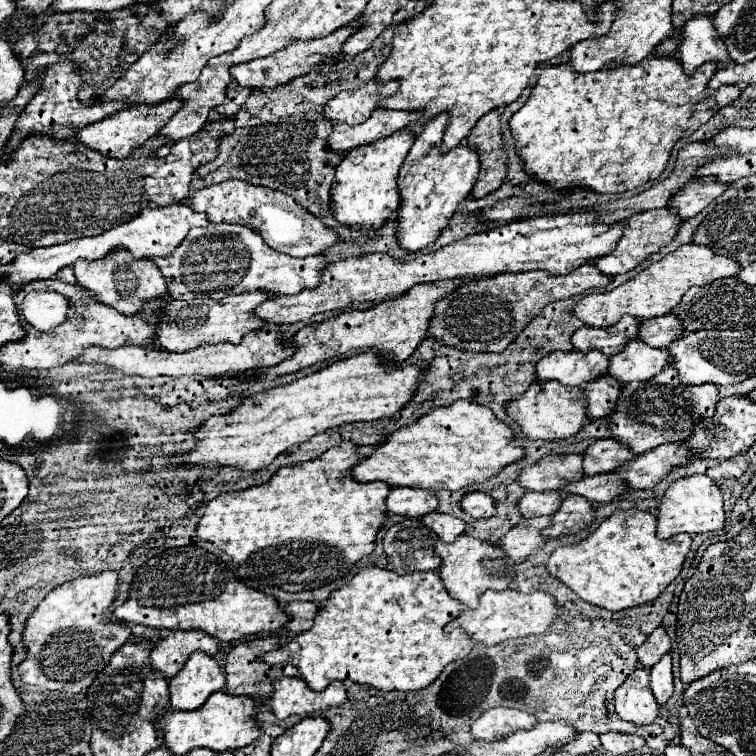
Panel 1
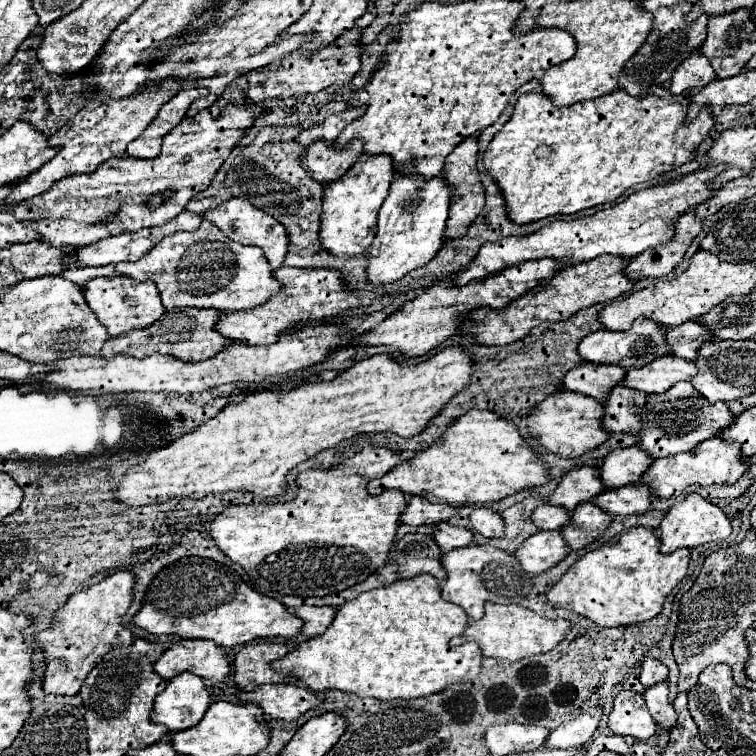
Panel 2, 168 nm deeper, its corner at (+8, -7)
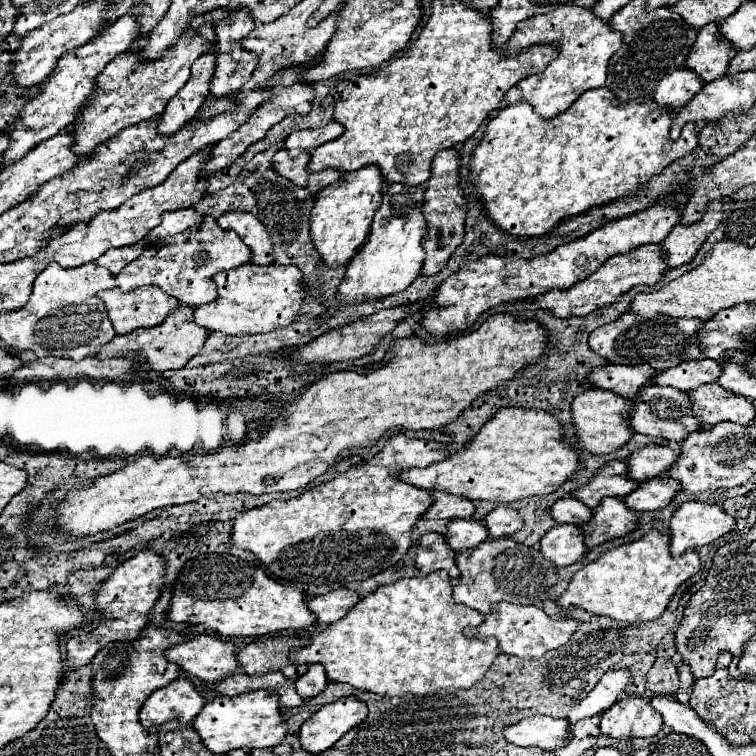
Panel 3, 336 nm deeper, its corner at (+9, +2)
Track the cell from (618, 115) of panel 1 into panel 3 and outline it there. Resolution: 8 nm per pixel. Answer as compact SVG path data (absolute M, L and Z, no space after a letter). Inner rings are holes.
M602 87L602 89L592 89L592 91L586 91L578 101L574 101L574 105L564 111L562 115L554 117L554 119L540 119L532 107L528 107L526 103L518 101L510 107L504 107L494 119L490 119L490 123L486 125L486 131L484 131L484 137L480 141L480 145L474 149L472 157L470 157L470 175L468 175L468 183L474 185L474 191L480 195L480 203L482 207L486 209L486 217L502 231L514 235L514 237L542 237L546 233L550 233L552 229L556 229L562 221L570 219L570 217L576 217L576 215L582 215L594 207L602 207L606 203L612 203L614 199L622 199L622 197L628 197L628 195L634 195L634 191L638 191L642 185L646 185L654 175L660 175L670 163L674 163L676 159L680 157L686 157L690 155L696 145L698 145L698 135L694 131L694 123L688 123L680 135L680 139L672 141L668 139L668 133L670 133L670 123L672 123L672 113L668 109L660 109L654 101L646 101L642 105L622 105L618 103L618 99L614 99L614 95Z

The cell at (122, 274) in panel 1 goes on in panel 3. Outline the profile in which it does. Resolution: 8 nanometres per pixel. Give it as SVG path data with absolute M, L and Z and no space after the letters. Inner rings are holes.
M140 287L136 291L124 293L120 289L108 289L104 295L104 305L108 307L108 317L118 335L132 333L136 329L156 327L174 309L180 307L178 299L164 295L158 287Z

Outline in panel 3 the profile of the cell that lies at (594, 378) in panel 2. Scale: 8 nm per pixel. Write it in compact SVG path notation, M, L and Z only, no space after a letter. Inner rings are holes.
M604 365L592 371L590 383L600 389L614 391L626 399L636 399L646 385L652 385L652 379L658 375L656 369L648 365Z

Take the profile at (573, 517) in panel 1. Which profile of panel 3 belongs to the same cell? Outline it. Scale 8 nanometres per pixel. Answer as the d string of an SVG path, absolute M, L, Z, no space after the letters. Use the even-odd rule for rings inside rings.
M608 497L596 509L592 521L582 525L586 535L586 545L596 547L606 541L618 539L634 531L638 525L638 513L628 509L622 499Z

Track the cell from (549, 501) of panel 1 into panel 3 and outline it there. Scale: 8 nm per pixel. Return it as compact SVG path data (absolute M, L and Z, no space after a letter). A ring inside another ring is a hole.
M566 497L560 499L554 507L552 507L552 517L556 523L574 523L574 525L584 525L592 519L592 509L588 509L582 501L574 499L574 497Z

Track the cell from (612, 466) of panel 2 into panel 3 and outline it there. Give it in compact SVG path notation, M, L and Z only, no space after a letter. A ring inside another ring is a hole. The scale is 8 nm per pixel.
M646 445L638 451L634 451L626 463L628 463L628 475L636 479L638 483L654 479L668 471L676 459L680 457L680 447L668 447L668 445Z

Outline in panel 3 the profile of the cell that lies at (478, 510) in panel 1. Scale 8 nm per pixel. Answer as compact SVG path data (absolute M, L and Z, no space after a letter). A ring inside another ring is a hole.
M496 507L494 511L490 511L490 515L486 517L484 523L486 523L492 539L510 537L524 527L524 521L518 515L518 511L510 509L510 507Z

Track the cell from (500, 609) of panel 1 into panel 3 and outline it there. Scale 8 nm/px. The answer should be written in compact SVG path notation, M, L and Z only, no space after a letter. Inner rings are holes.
M498 603L490 615L486 615L484 623L478 627L468 627L468 637L496 637L500 643L500 653L516 655L516 657L542 657L550 649L558 649L564 643L570 641L572 633L576 631L578 621L576 619L564 619L556 621L550 619L542 609L538 607L524 607L524 605L512 605L512 603Z

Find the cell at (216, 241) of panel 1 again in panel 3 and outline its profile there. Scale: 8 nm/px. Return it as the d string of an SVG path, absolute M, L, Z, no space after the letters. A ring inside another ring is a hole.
M204 217L196 231L184 231L148 245L136 261L128 263L120 275L116 275L116 283L122 291L156 285L170 297L176 297L182 305L196 307L216 299L216 285L210 281L212 275L234 269L248 261L250 251L244 243L240 243L240 237L236 233L222 231L212 217Z

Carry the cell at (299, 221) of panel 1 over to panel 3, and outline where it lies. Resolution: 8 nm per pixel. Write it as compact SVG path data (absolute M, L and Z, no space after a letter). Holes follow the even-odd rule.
M230 211L230 215L222 215L218 219L220 229L224 231L236 231L242 243L252 247L252 259L250 263L256 265L270 265L272 263L272 241L268 231L264 231L264 225L244 211Z

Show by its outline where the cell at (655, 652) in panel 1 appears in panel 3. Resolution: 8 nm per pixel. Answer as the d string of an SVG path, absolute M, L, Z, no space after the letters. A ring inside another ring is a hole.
M664 657L656 659L652 669L648 671L646 689L656 695L674 695L678 687L680 687L680 679L676 665Z

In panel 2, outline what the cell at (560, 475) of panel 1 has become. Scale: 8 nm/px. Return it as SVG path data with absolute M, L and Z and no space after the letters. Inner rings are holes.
M581 466L581 468L569 470L561 478L561 482L553 490L553 494L547 498L547 502L565 506L571 512L577 504L591 502L593 496L597 496L597 492L601 492L601 490L605 490L605 486L601 484L597 468Z

